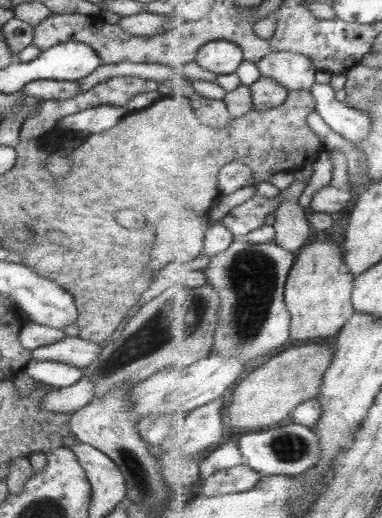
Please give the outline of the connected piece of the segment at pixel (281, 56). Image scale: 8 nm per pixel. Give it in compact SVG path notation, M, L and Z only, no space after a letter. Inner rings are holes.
M272 53L256 65L262 76L279 81L290 92L311 90L316 83L317 68L300 53Z

